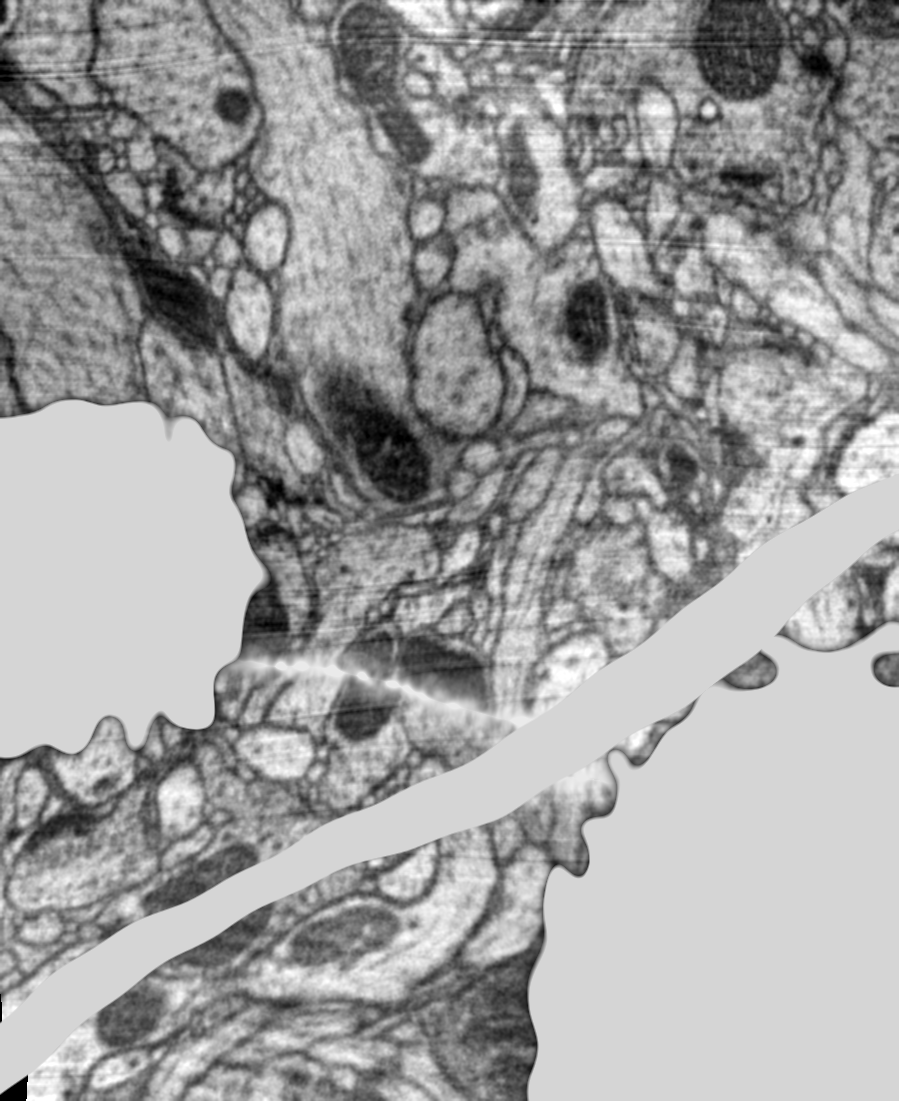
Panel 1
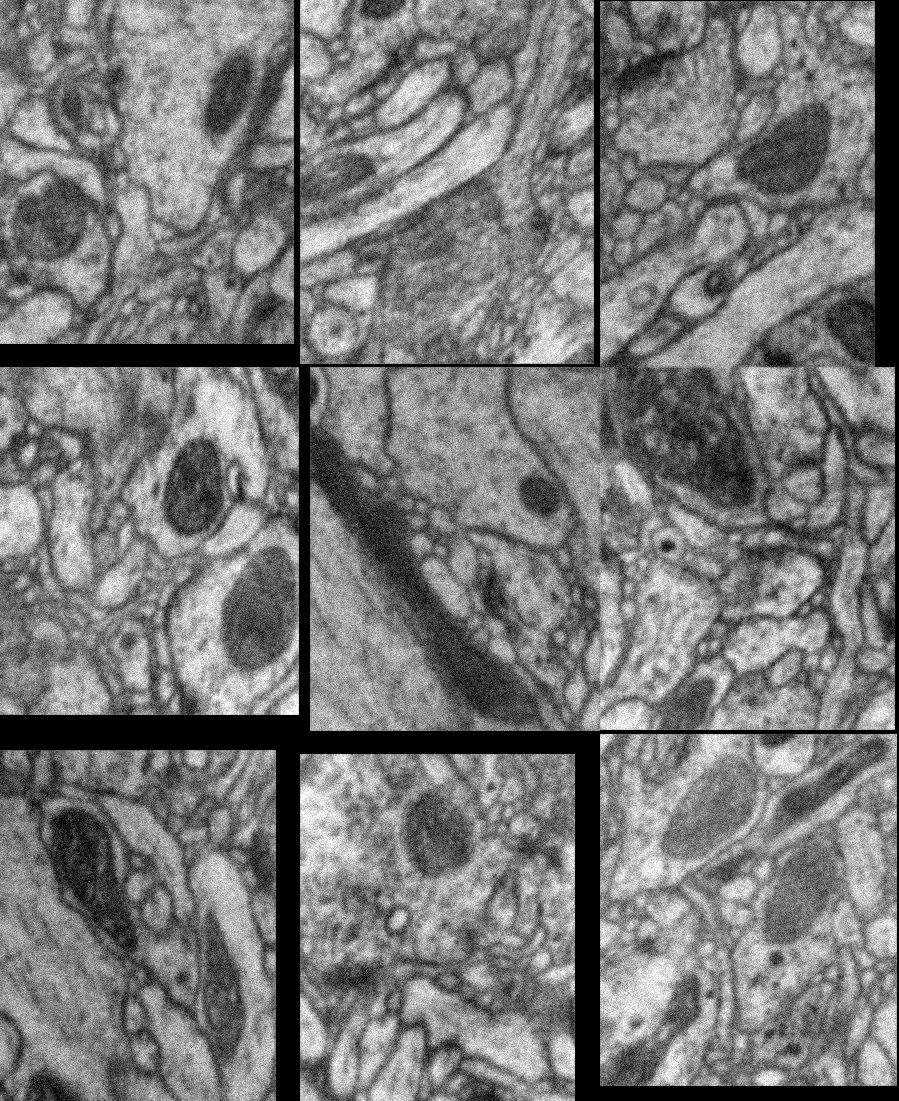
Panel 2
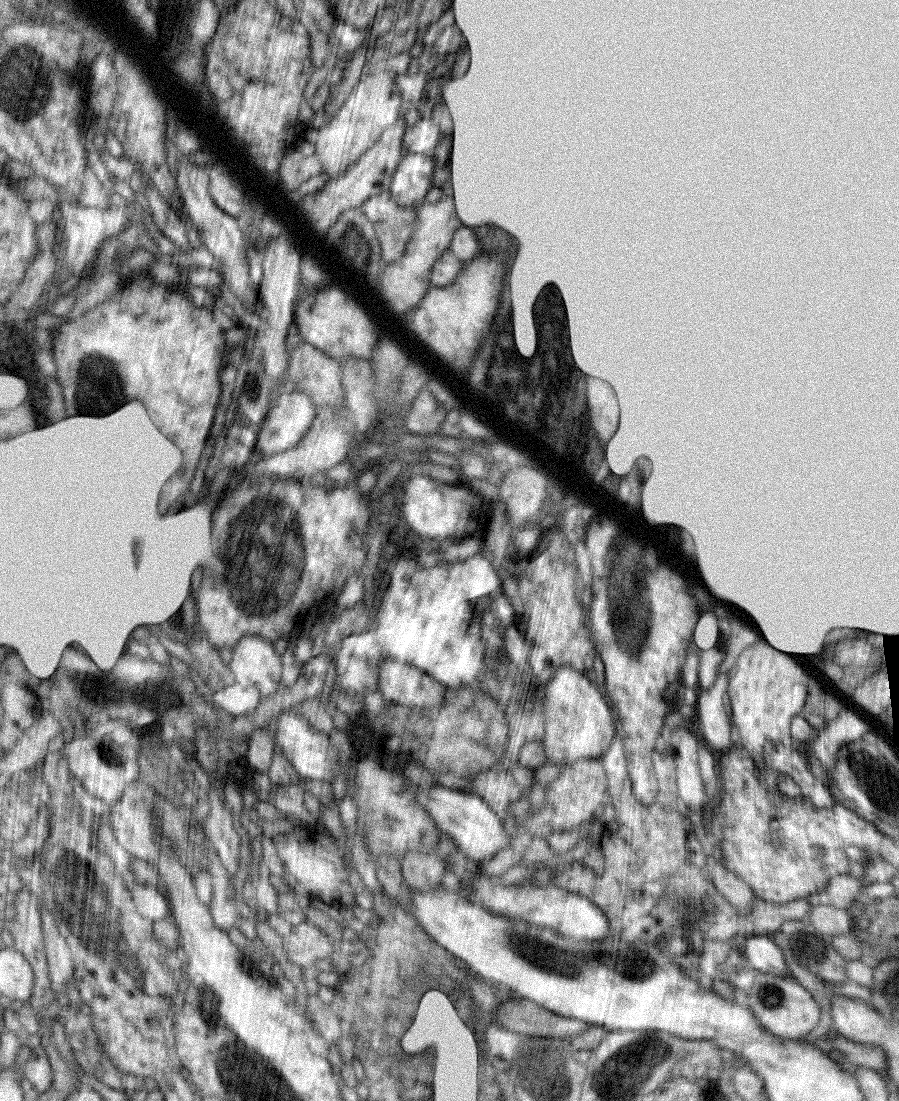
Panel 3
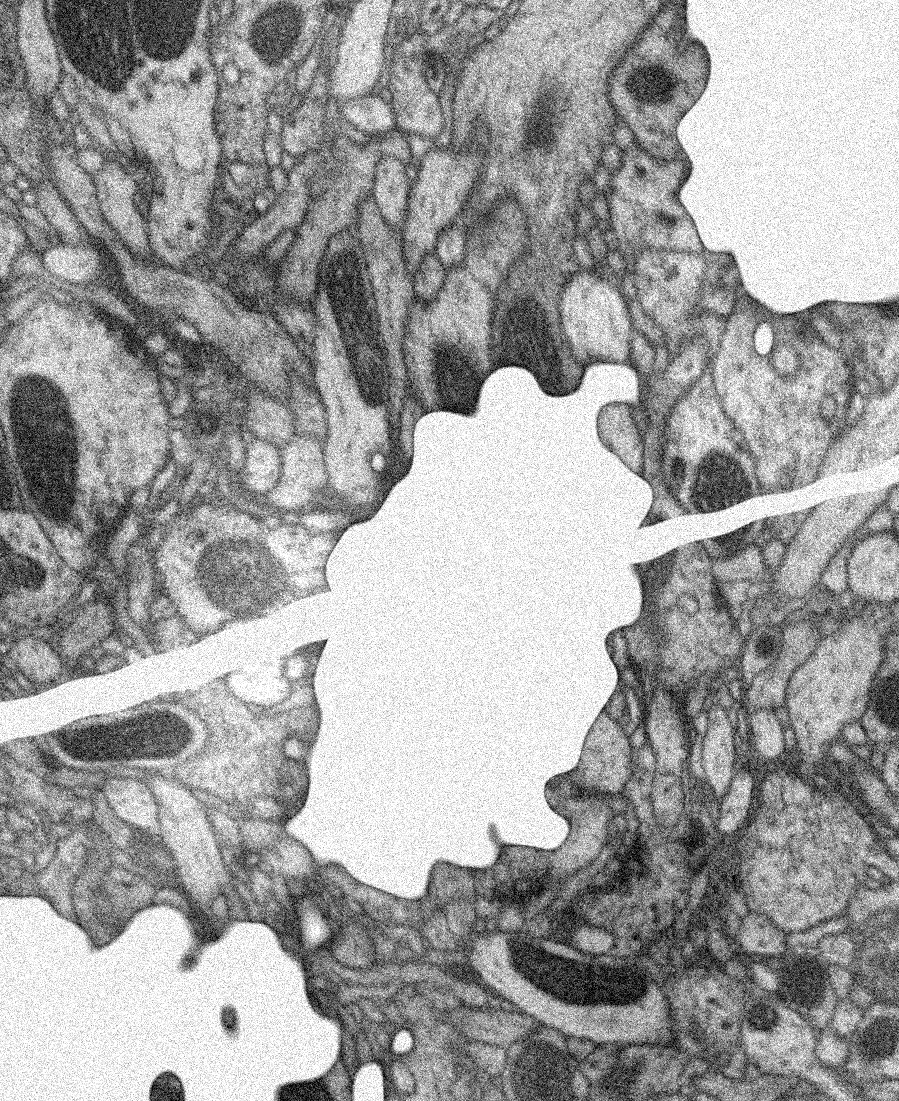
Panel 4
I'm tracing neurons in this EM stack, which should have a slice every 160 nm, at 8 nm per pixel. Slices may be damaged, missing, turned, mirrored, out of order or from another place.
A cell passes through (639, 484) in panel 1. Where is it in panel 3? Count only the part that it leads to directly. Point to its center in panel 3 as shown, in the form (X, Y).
(288, 418)

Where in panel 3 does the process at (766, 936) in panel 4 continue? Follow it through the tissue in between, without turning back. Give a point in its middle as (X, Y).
(733, 890)

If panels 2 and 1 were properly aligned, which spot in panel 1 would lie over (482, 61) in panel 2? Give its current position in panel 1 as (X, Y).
(490, 835)

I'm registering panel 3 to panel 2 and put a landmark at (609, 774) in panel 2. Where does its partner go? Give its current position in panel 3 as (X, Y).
(263, 784)

